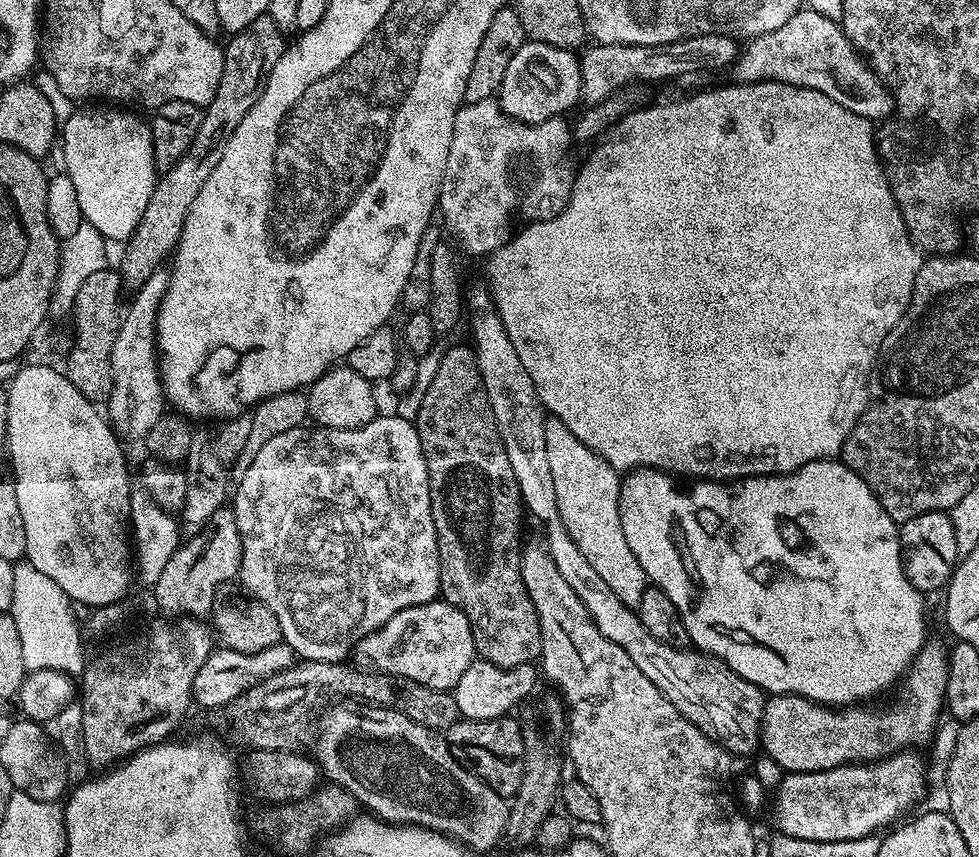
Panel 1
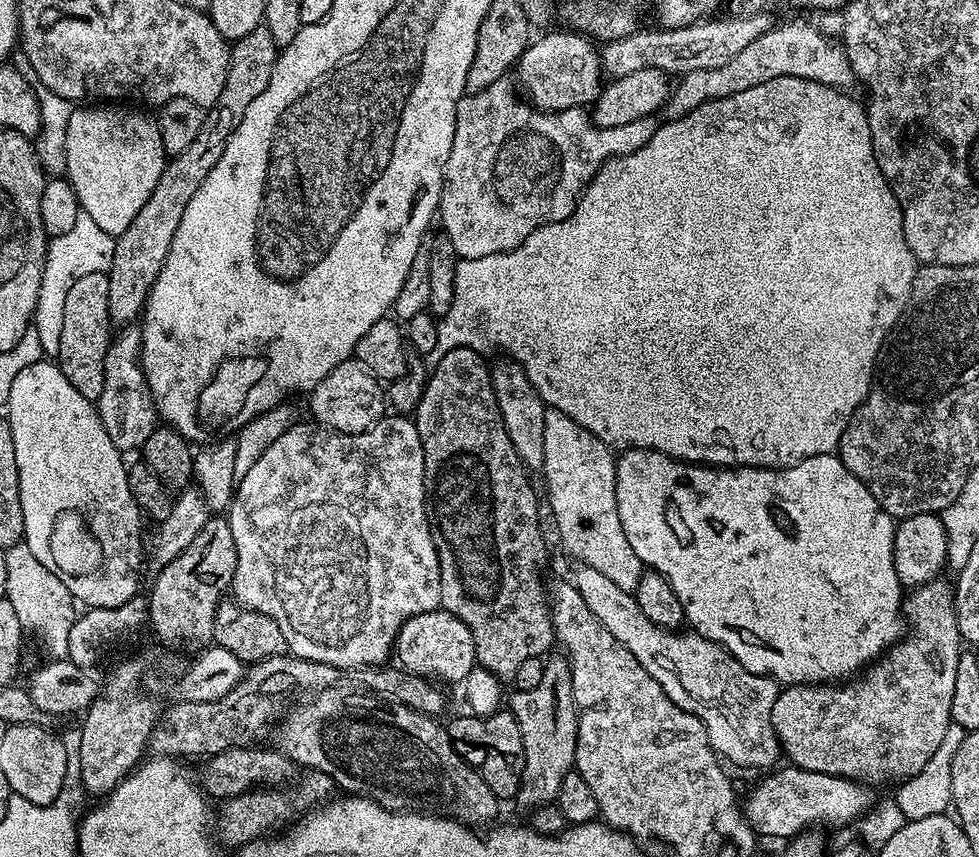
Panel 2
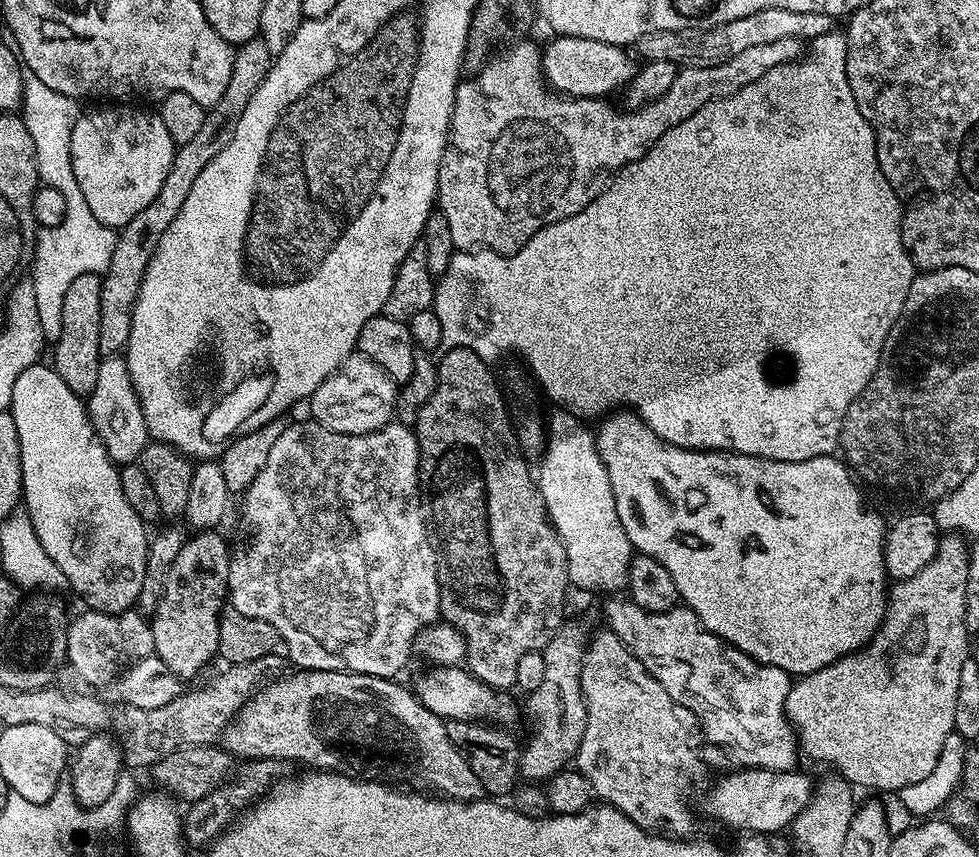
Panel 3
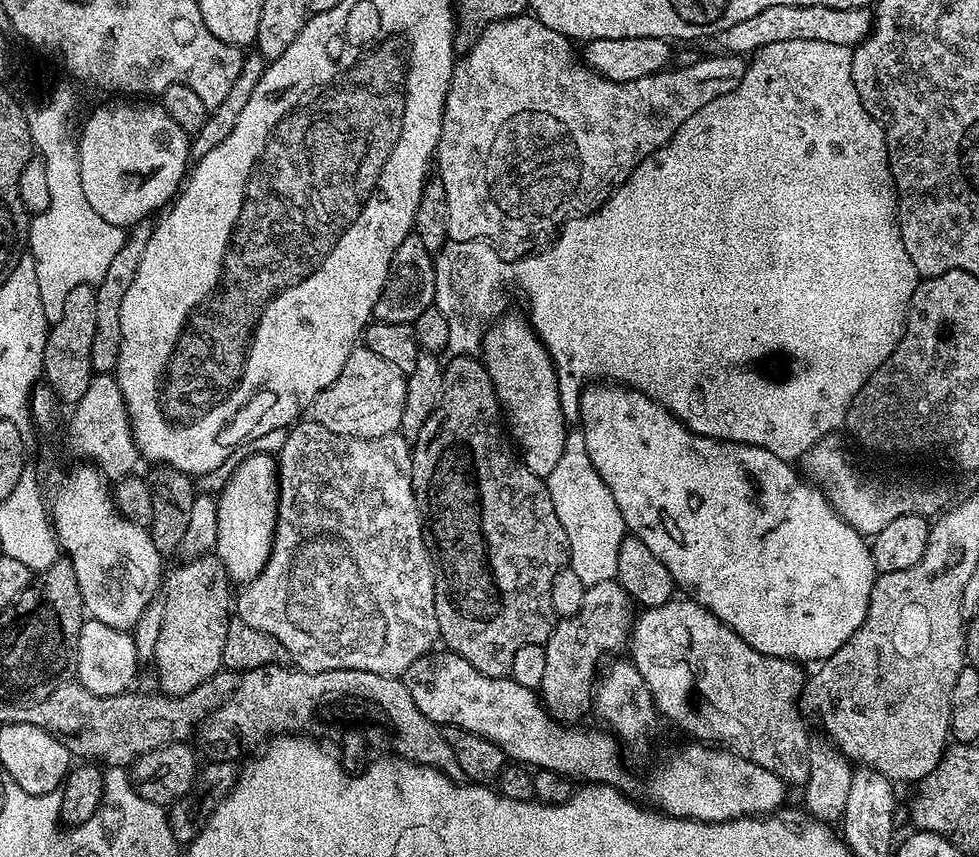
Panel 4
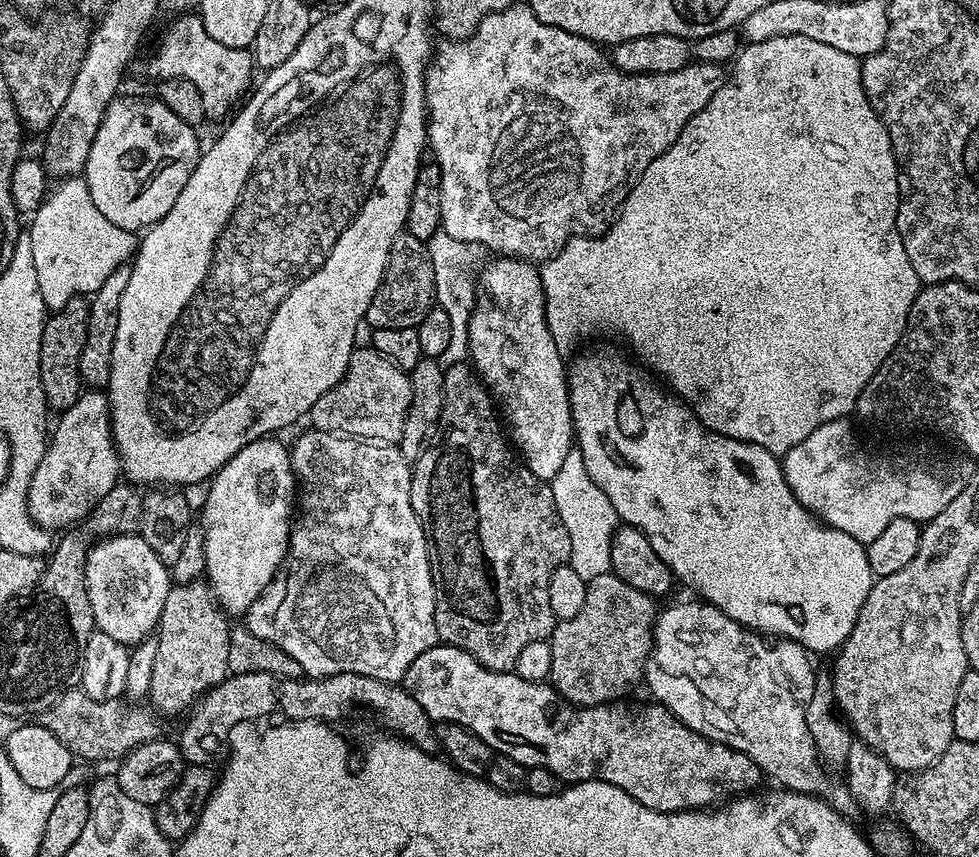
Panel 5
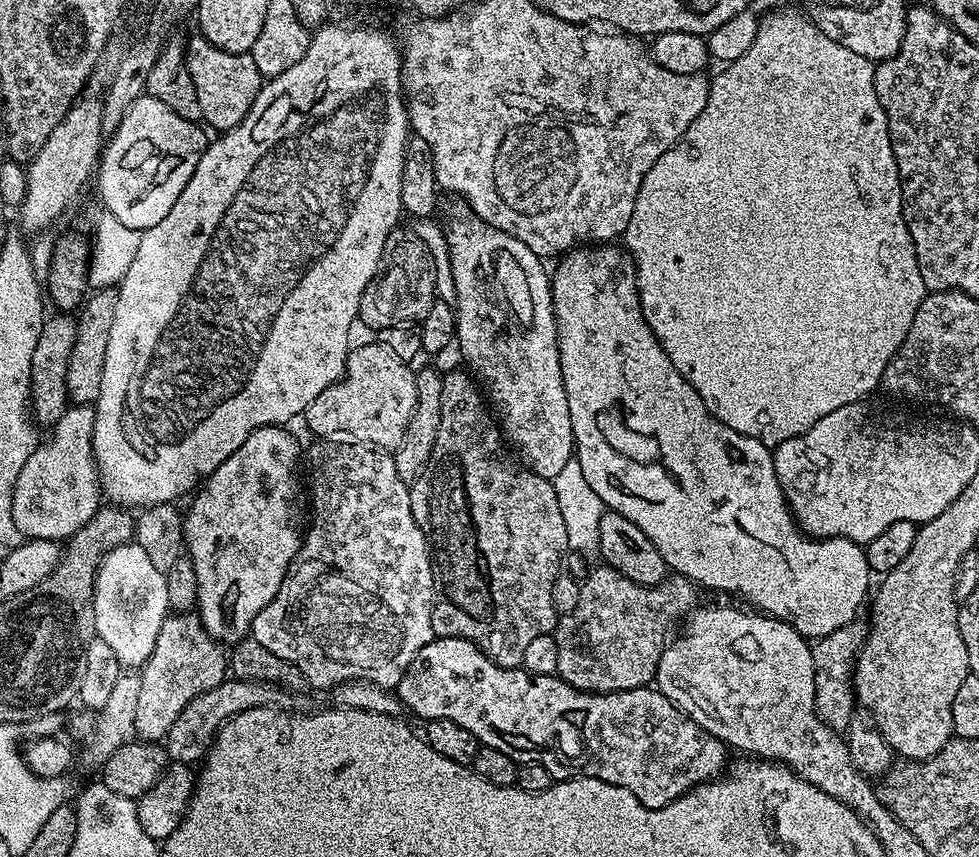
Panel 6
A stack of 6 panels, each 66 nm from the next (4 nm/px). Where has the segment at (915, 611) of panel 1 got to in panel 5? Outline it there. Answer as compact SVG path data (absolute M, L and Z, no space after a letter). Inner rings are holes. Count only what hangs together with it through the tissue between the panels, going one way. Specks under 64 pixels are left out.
M592 352L589 356L580 356L571 361L568 372L568 397L572 407L572 426L575 431L575 443L582 454L582 462L586 462L586 471L590 478L598 482L598 487L614 506L617 517L625 525L637 528L654 546L654 554L666 562L673 577L684 584L689 584L697 592L701 601L713 604L722 614L734 618L744 628L749 629L765 638L792 640L808 649L809 653L833 653L839 649L846 637L854 630L854 622L860 613L862 602L870 594L874 577L868 561L868 550L865 545L858 543L850 534L816 519L812 513L805 510L802 502L790 490L784 477L781 461L770 450L760 444L751 444L738 438L723 436L705 428L696 413L671 391L659 388L654 381L648 380L647 371L639 372L632 364L624 360L615 360L612 356L603 356L600 352Z

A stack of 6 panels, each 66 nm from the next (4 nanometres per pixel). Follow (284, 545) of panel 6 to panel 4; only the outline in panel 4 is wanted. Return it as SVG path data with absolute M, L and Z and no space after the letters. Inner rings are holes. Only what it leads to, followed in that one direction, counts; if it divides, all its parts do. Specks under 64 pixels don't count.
M266 453L245 455L233 476L223 482L216 496L218 506L218 538L214 554L228 572L229 581L243 586L262 571L272 553L276 529L276 511L280 501L280 478L276 470L277 457Z

